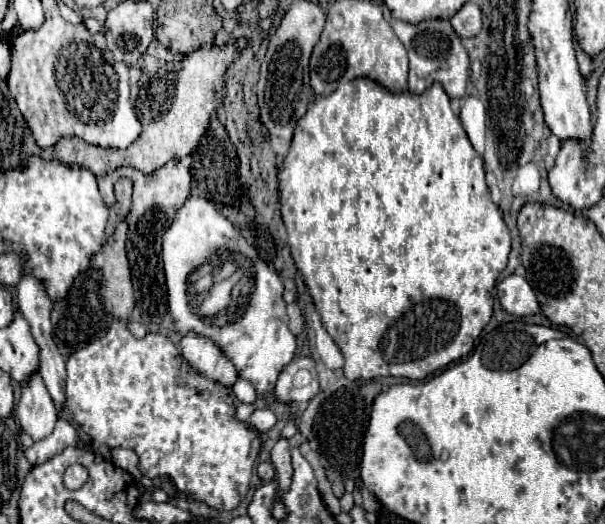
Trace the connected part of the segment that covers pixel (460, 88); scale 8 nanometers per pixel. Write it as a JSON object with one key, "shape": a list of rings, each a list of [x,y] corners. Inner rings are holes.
{"shape":[[[444,19],[434,21],[422,21],[422,23],[404,23],[404,21],[390,21],[396,37],[402,41],[402,45],[408,51],[410,59],[410,73],[408,73],[408,89],[414,95],[424,93],[434,81],[442,83],[444,91],[450,99],[462,97],[468,85],[468,73],[470,73],[470,59],[468,53],[460,41],[460,37],[454,33],[452,25]]]}

